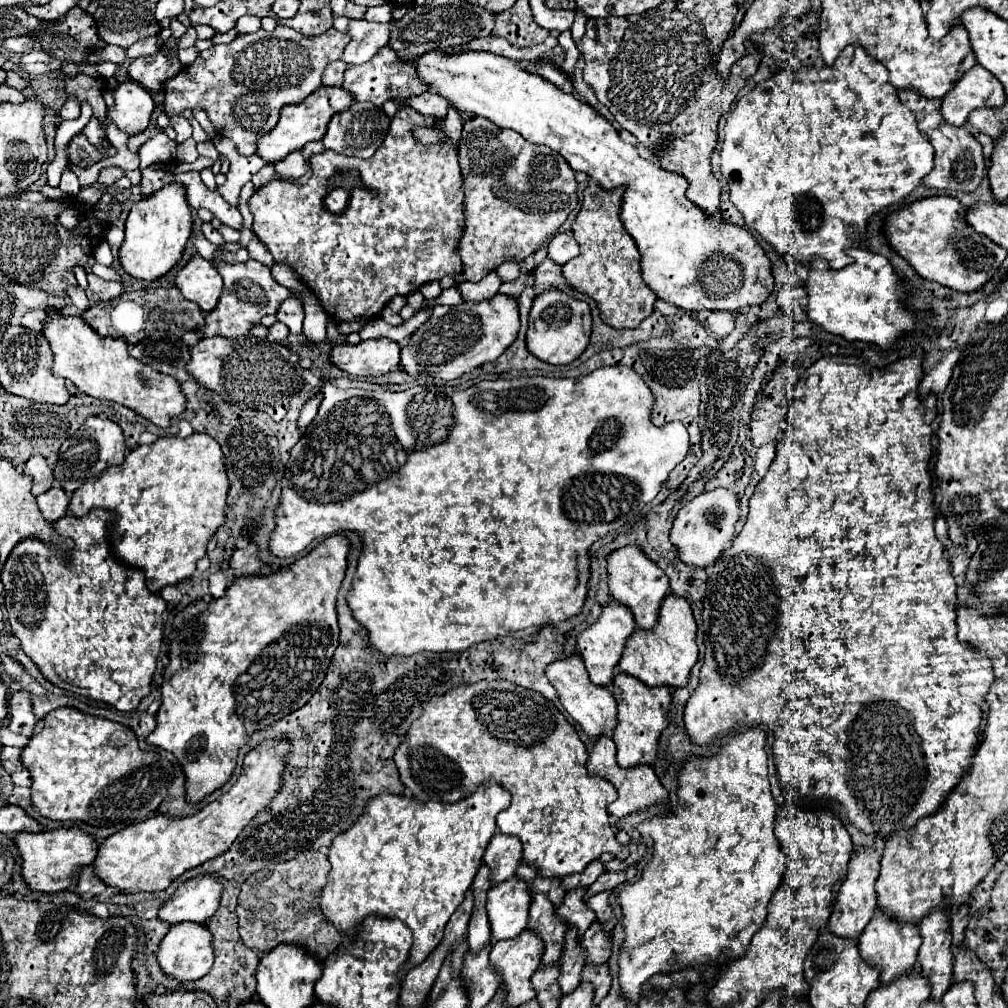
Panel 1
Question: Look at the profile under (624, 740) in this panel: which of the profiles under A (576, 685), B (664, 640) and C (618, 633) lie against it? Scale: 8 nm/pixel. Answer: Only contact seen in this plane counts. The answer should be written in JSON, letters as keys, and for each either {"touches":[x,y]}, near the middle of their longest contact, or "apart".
{"A":{"touches":[615,710]},"B":{"touches":[643,681]},"C":{"touches":[613,677]}}

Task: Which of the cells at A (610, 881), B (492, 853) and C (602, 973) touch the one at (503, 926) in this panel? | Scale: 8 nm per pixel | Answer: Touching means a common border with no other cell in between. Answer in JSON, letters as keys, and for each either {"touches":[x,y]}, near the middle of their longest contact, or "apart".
{"A":"apart","B":{"touches":[504,880]},"C":"apart"}

